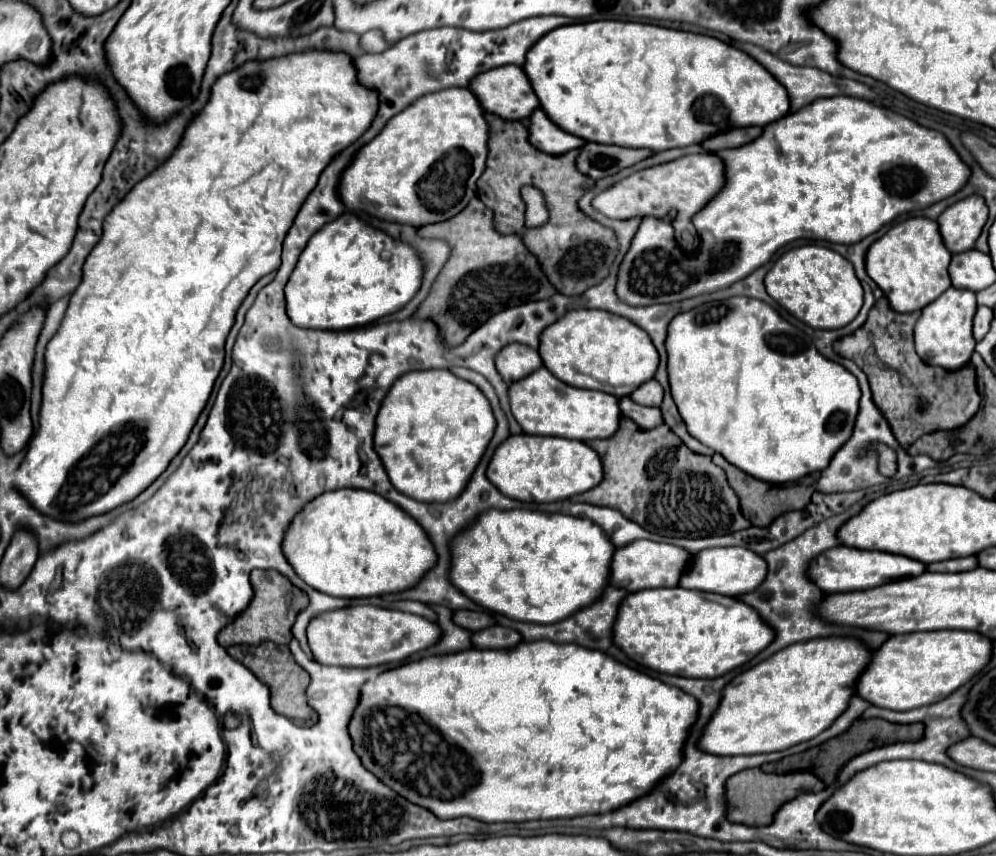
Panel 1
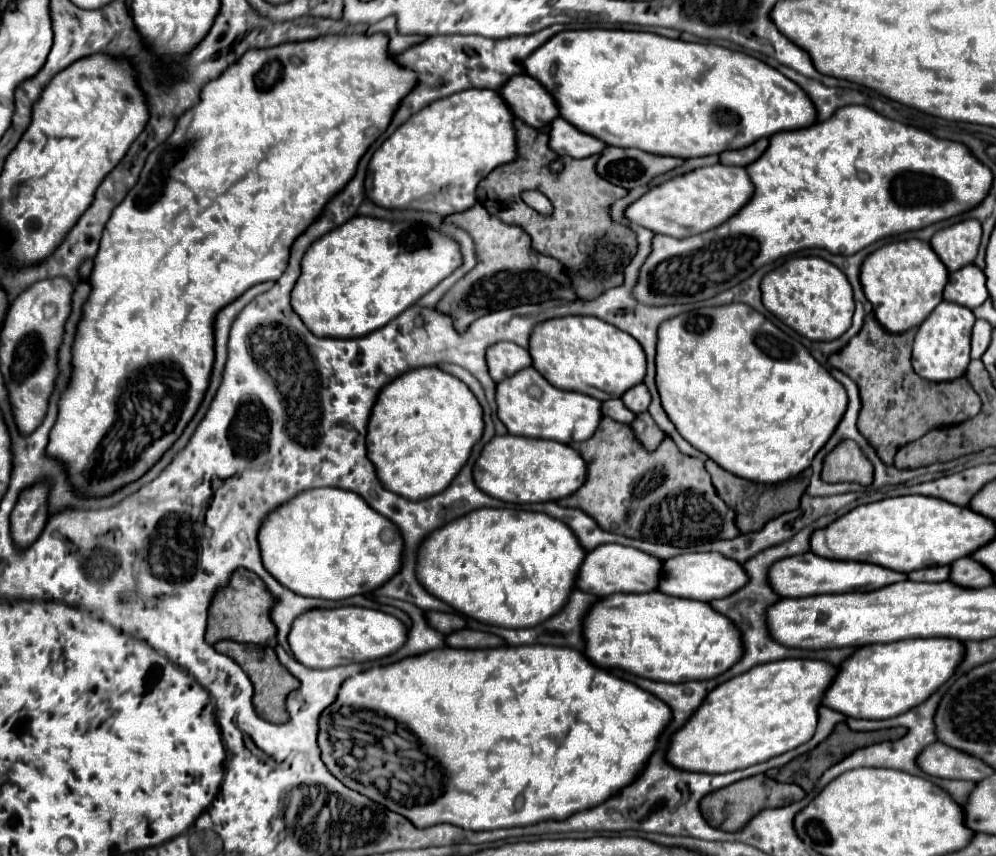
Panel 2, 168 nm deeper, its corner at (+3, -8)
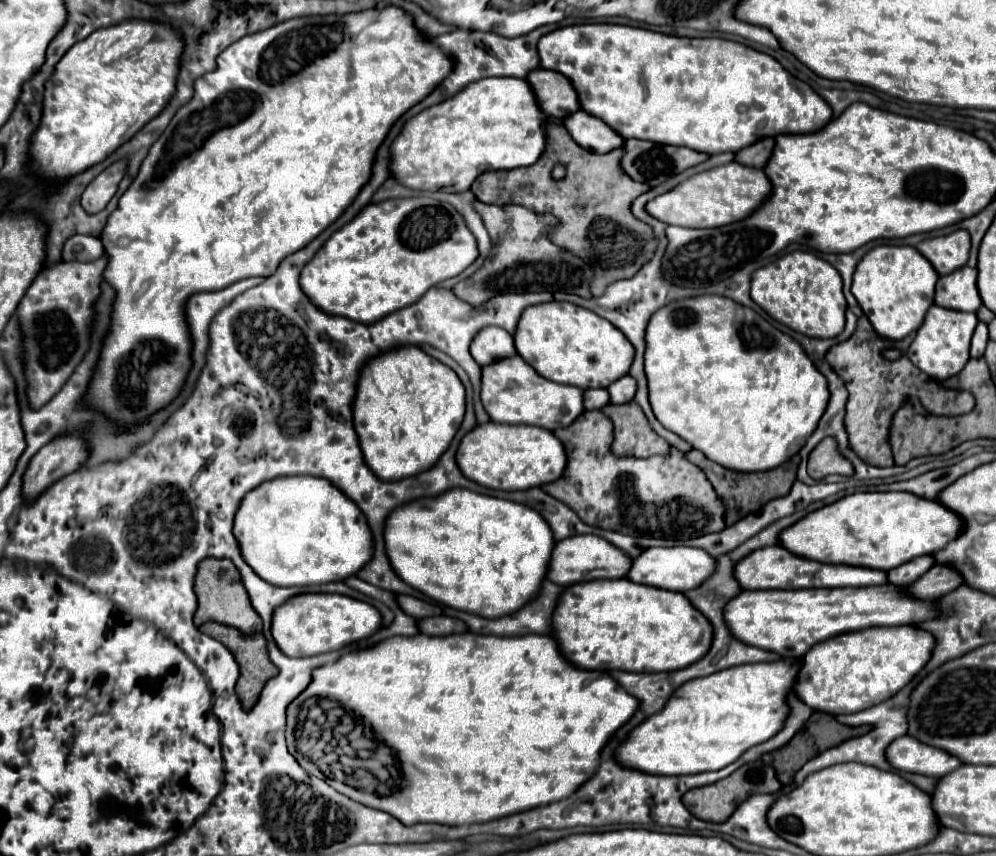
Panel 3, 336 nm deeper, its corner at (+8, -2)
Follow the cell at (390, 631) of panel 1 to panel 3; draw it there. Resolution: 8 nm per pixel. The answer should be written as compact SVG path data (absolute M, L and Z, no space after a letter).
M300 594L274 612L272 636L286 656L302 658L342 650L352 642L370 638L382 626L382 614L366 602L342 594Z

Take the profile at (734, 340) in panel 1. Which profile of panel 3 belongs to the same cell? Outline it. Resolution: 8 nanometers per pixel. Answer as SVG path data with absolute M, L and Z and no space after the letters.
M706 294L706 296L696 296L696 298L684 298L684 300L670 302L666 308L660 308L650 318L650 324L646 328L646 354L644 354L644 358L646 358L644 364L646 364L646 376L648 376L648 388L650 388L650 404L654 408L654 414L662 422L662 426L670 428L674 434L682 436L696 450L704 452L706 458L722 464L724 468L738 470L738 472L772 470L772 468L780 466L782 462L786 462L790 454L800 452L806 438L816 430L816 426L822 418L822 412L826 410L826 404L830 400L830 390L828 390L826 378L816 370L816 366L812 364L808 354L802 350L802 346L794 338L790 338L788 334L774 328L768 320L764 320L752 308L740 306L738 302L724 298L724 296Z

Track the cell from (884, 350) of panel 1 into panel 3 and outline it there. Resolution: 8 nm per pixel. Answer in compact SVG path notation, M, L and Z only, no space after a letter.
M866 316L858 318L858 328L856 332L846 340L836 346L832 346L826 354L826 360L838 372L838 376L846 382L848 388L848 404L846 404L846 430L850 436L850 446L868 462L874 466L892 466L892 450L890 450L890 424L894 414L910 400L910 396L918 398L922 406L938 416L960 416L968 414L976 400L970 392L964 390L950 390L940 386L940 382L932 380L918 368L910 364L910 360L902 358L896 362L886 362L882 358L882 350L886 348L900 348L906 350L910 342L914 340L914 332L908 334L902 340L886 340L876 336L872 330L872 324Z

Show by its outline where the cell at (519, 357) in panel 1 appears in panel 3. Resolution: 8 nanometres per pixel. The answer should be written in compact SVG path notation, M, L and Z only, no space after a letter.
M484 328L478 332L478 336L472 340L470 352L480 366L488 366L518 354L514 348L514 338L500 328Z

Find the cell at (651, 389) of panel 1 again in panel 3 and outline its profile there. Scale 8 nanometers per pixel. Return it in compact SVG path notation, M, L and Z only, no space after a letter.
M624 376L624 378L616 380L614 384L610 384L608 392L610 392L612 404L626 404L626 402L634 400L634 396L636 396L636 380L632 376Z

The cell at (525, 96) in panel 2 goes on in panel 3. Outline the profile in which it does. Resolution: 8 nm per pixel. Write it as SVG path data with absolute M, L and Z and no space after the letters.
M536 68L526 76L526 80L528 80L528 84L536 96L540 110L546 116L562 120L570 112L576 112L580 108L578 96L576 96L572 84L562 74Z

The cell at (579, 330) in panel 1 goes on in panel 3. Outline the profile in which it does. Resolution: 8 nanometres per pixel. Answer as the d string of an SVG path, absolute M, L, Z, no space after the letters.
M546 302L526 308L514 334L518 354L544 378L578 388L608 388L630 372L634 346L606 318L570 302Z

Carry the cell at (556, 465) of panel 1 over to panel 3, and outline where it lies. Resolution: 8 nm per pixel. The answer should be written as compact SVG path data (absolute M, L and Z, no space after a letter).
M478 424L462 438L456 460L466 478L484 488L506 492L530 490L556 482L566 470L566 452L562 442L550 430L524 424Z

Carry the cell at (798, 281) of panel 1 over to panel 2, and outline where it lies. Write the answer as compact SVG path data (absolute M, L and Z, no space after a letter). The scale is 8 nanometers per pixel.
M817 256L791 258L777 266L761 280L763 306L785 326L793 328L807 340L835 340L851 326L855 310L853 290L847 276L833 264Z

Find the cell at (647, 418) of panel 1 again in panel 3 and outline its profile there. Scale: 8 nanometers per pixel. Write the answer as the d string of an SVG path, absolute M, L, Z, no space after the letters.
M586 390L584 392L584 408L586 410L600 410L606 404L610 404L610 396L608 390Z

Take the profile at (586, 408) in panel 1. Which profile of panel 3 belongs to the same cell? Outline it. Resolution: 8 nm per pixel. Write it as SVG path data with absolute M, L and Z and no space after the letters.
M512 356L508 360L494 362L482 368L482 392L484 410L494 422L502 424L530 424L540 426L550 432L570 426L584 412L584 390L576 386L556 384L542 378L522 356Z

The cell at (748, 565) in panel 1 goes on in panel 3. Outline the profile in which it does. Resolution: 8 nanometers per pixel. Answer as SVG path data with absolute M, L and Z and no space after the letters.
M648 548L638 558L634 558L634 568L628 578L636 584L648 584L672 592L688 592L690 588L698 588L698 584L704 584L714 574L714 568L716 560L702 548Z

